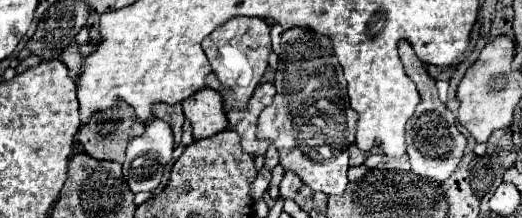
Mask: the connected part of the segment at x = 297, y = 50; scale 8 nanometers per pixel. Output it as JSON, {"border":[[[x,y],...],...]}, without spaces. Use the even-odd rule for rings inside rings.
{"border":[[[289,28],[283,32],[281,38],[281,54],[279,64],[275,70],[273,80],[277,92],[273,104],[263,110],[257,124],[257,138],[271,142],[279,156],[283,170],[291,170],[297,174],[309,188],[331,194],[343,194],[347,188],[347,168],[349,168],[349,154],[347,146],[355,142],[355,112],[349,106],[347,96],[347,82],[343,78],[341,64],[333,50],[333,40],[325,34],[307,28]]]}

